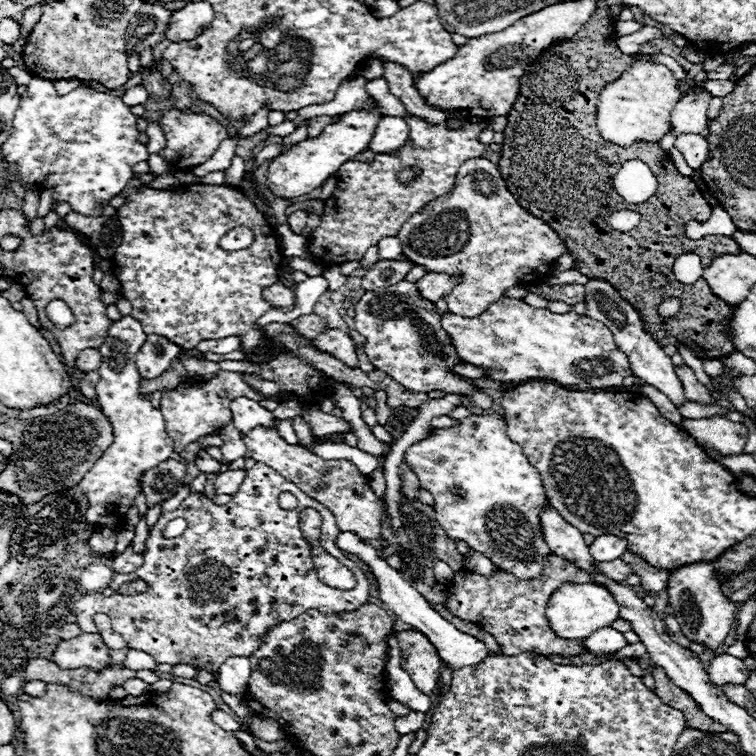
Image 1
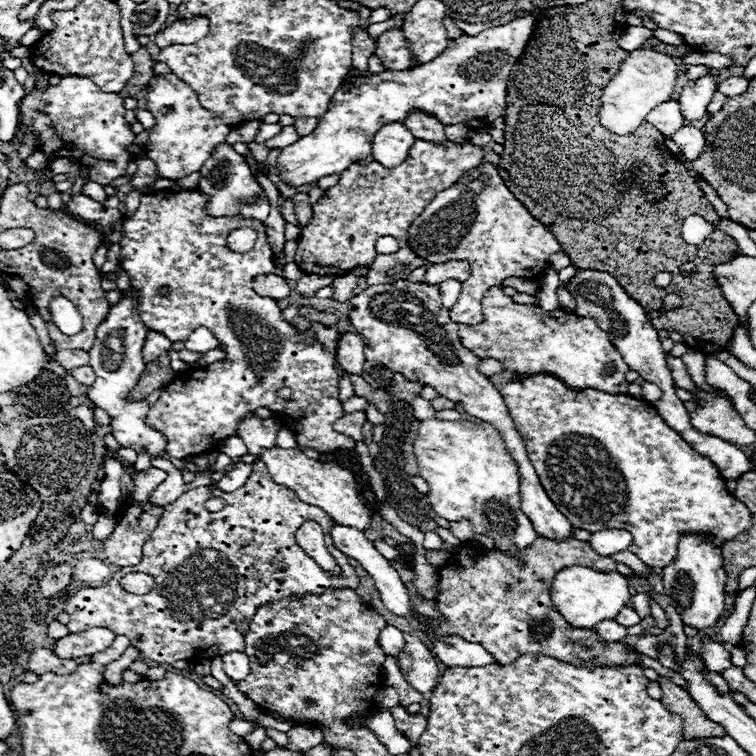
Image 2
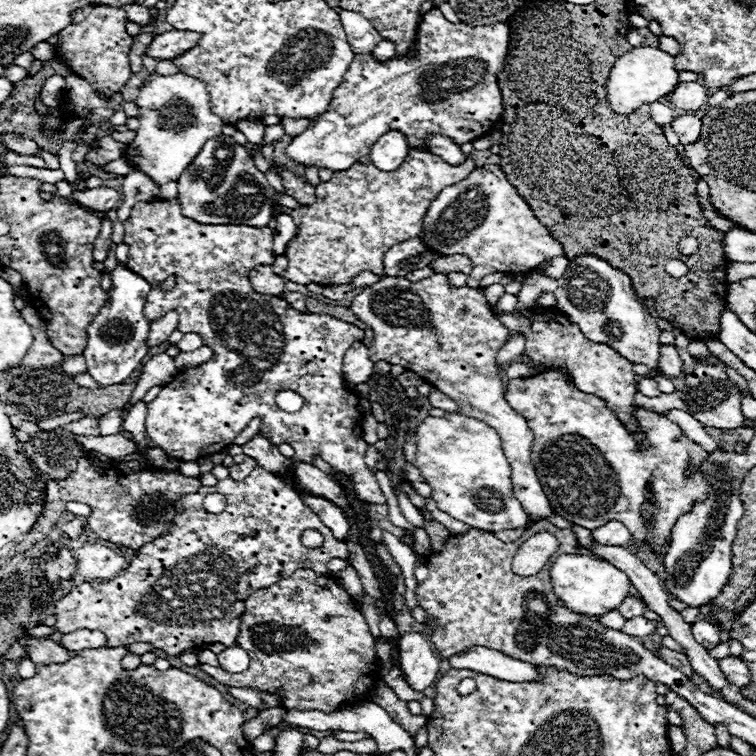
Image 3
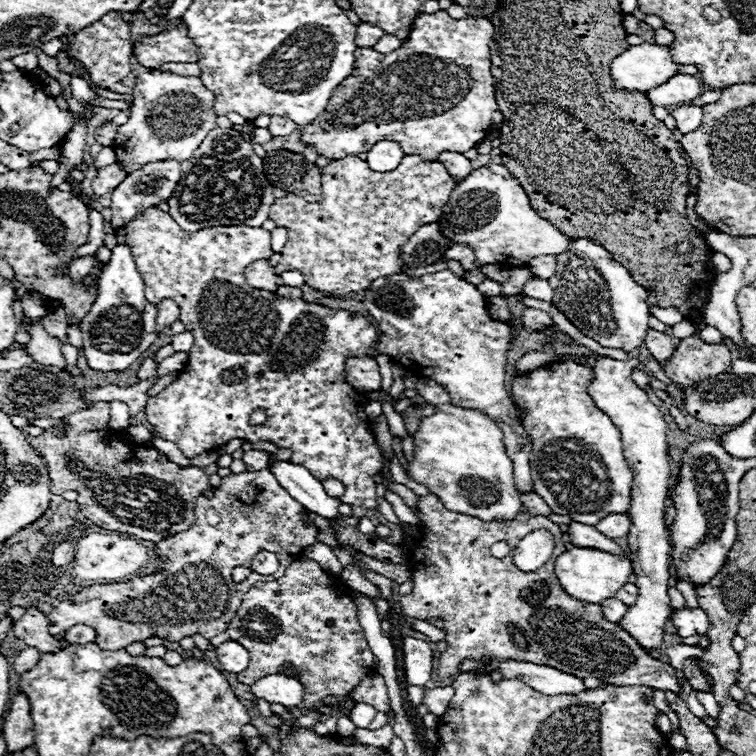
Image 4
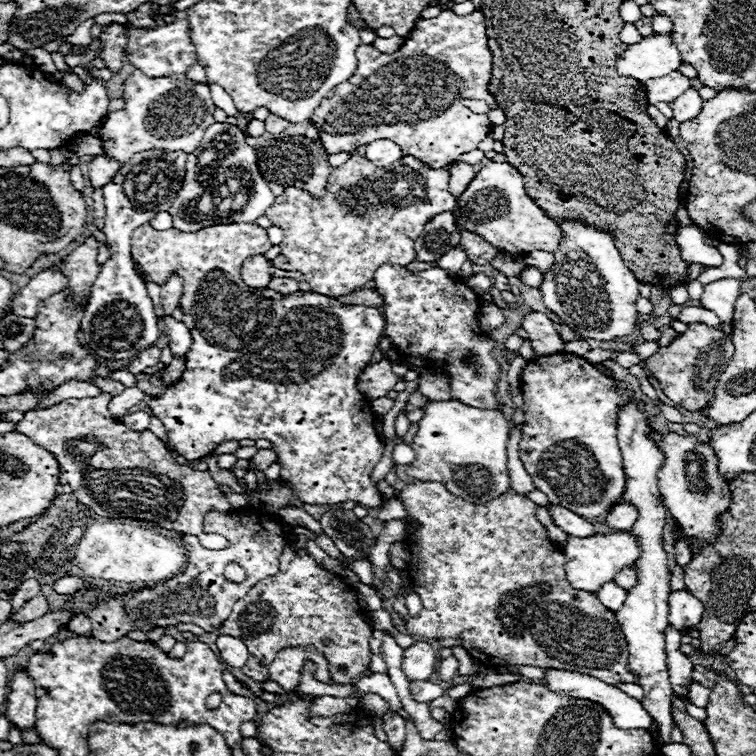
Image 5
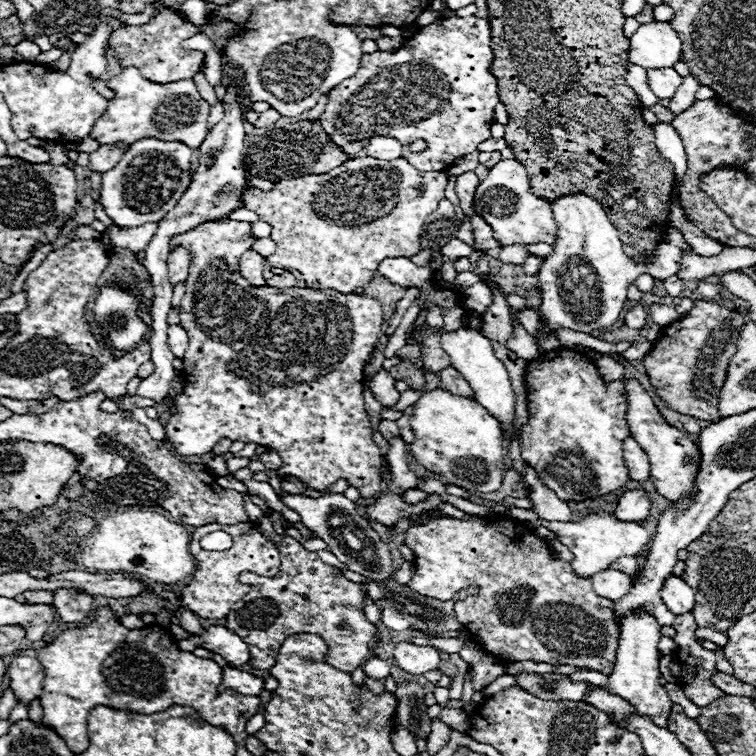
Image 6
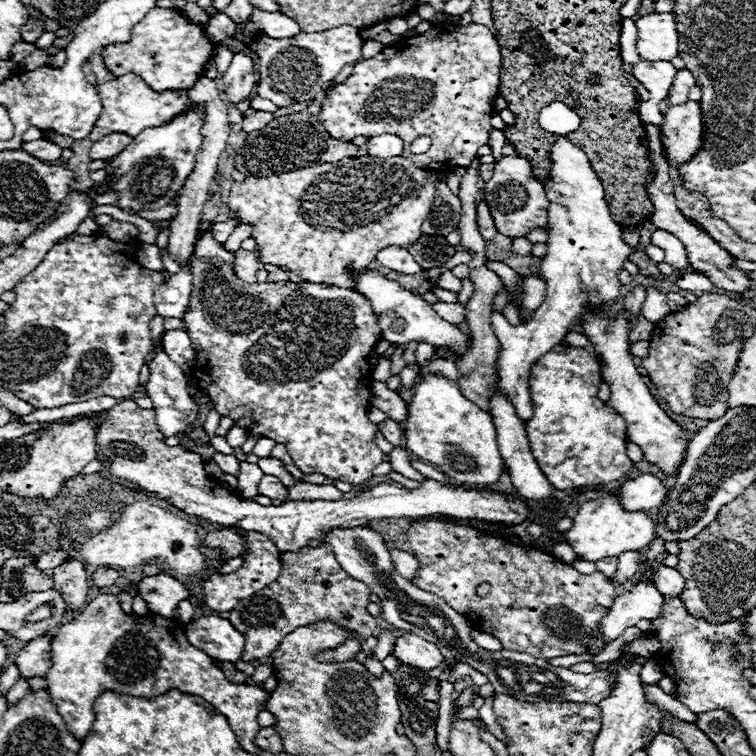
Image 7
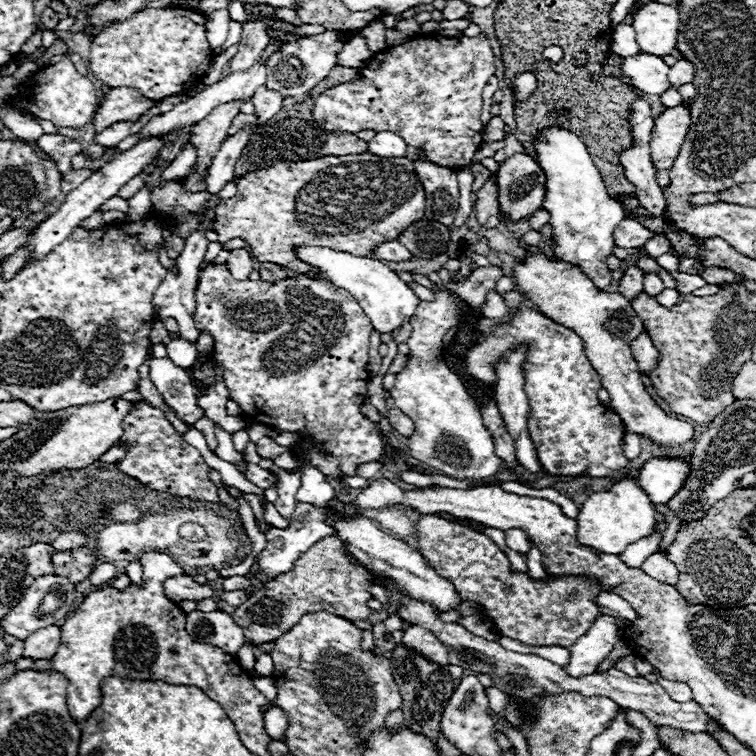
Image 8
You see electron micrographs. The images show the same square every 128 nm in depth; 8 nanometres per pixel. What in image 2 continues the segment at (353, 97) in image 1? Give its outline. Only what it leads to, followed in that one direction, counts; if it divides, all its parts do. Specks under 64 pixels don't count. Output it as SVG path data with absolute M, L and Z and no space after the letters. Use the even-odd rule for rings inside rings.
M356 32L354 34L354 44L352 44L352 70L364 74L366 70L366 58L374 54L374 40L368 36L368 32ZM290 124L290 126L284 126L284 130L282 130L278 136L274 136L272 140L268 140L266 146L268 146L268 148L284 148L284 146L292 144L292 142L298 140L298 138L300 138L300 134L298 134L296 128Z

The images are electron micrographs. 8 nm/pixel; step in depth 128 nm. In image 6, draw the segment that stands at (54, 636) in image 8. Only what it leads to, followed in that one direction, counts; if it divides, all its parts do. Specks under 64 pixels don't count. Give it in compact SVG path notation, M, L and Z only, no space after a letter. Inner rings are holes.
M22 650L12 658L8 668L8 686L16 700L30 706L42 692L44 668L36 658L36 650Z

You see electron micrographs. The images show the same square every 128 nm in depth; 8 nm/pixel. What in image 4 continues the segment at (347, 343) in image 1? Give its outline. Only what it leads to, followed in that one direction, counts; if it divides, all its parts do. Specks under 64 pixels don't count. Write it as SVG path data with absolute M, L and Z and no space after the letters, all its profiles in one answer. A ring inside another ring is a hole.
M370 356L348 358L346 366L344 366L344 374L346 374L348 384L356 392L370 392L370 390L378 390L380 388L378 364Z

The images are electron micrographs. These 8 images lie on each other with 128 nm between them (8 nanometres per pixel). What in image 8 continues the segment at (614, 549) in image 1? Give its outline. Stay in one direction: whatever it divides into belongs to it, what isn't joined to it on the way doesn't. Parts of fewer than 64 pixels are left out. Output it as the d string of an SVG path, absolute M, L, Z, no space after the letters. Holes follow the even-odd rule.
M654 458L642 466L636 484L646 492L652 504L666 504L682 488L688 472L688 458Z

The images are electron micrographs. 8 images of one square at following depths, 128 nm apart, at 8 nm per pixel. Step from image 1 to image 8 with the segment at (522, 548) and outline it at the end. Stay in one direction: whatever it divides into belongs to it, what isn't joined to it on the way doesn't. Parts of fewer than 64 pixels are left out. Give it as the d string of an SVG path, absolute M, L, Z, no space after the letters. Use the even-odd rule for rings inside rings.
M436 292L434 302L420 302L412 318L408 364L396 374L396 384L390 390L390 396L414 422L414 436L408 438L408 454L412 458L444 472L446 476L480 482L492 478L500 470L502 460L494 454L494 440L482 424L482 414L474 396L442 358L442 338L446 330L458 322L456 304L450 296L452 292Z

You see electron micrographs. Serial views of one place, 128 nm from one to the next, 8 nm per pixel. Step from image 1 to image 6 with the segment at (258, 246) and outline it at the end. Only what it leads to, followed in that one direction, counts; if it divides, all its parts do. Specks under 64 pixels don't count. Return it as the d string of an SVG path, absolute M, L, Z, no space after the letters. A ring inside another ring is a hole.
M214 220L196 226L194 230L188 230L184 234L174 234L170 238L170 248L182 246L190 252L190 274L186 282L186 294L182 298L180 306L180 324L184 330L190 334L190 344L184 354L184 376L186 376L186 386L182 394L172 398L172 406L168 408L170 418L164 424L164 434L166 440L172 442L178 454L182 456L202 456L206 452L212 452L212 448L220 442L220 438L230 438L230 440L242 440L242 442L258 442L270 450L276 450L282 458L282 466L276 472L280 478L284 476L294 476L308 488L314 488L318 492L326 492L330 484L336 480L344 478L350 486L354 486L362 498L372 500L380 496L380 462L382 462L382 452L372 440L372 426L368 420L368 414L364 410L364 398L362 398L362 376L364 376L364 364L368 362L374 346L378 344L378 338L382 334L382 324L384 324L384 314L382 306L374 298L358 296L358 294L340 294L336 290L312 290L312 288L288 288L288 290L278 290L272 286L252 286L248 284L240 272L236 270L236 260L248 250L252 250L252 244L258 238L252 234L252 226L248 222L236 222L236 220Z

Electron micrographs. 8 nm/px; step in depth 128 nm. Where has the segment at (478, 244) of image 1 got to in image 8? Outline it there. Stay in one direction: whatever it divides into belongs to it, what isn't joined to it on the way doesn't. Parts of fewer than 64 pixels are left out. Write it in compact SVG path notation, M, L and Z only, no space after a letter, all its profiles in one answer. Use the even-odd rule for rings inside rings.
M514 154L514 156L506 158L496 172L496 184L498 184L500 214L504 218L508 218L510 222L520 222L524 218L530 218L544 204L546 176L544 176L544 170L540 168L540 164L534 158L530 158L528 154Z

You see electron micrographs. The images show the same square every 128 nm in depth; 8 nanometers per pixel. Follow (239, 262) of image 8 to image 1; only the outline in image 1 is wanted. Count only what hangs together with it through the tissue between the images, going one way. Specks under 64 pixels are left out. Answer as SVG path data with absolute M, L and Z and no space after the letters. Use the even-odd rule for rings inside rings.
M280 282L264 288L264 298L266 298L266 302L272 302L274 308L292 308L296 304L294 292Z

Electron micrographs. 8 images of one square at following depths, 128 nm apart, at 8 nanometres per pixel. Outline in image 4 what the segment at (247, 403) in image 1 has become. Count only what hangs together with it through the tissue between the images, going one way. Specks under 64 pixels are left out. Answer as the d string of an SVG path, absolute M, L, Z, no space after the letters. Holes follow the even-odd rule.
M272 462L268 468L280 486L284 486L284 490L288 490L288 494L292 494L292 498L296 498L306 510L326 520L340 518L340 502L336 498L330 498L322 488L322 482L316 480L304 466L292 462Z

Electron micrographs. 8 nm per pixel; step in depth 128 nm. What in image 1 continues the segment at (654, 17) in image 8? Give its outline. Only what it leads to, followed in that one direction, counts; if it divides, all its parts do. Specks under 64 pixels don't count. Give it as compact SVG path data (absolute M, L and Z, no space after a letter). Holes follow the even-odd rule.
M632 62L612 84L606 84L596 106L596 128L606 142L630 146L634 142L660 142L670 130L670 112L682 94L672 72L656 62Z

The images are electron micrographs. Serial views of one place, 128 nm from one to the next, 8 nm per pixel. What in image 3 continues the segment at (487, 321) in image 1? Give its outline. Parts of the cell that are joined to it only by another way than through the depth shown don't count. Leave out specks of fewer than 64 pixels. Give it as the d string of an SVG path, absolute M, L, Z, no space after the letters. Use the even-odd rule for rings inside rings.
M492 284L492 286L486 286L484 288L484 296L488 300L490 306L496 306L498 304L498 298L504 294L504 286L502 284ZM534 308L524 316L498 316L500 322L504 322L506 330L510 336L516 332L526 338L526 348L522 356L532 364L532 366L552 366L558 370L566 370L572 376L572 382L578 390L596 394L608 402L610 408L618 412L618 418L630 428L636 430L632 422L632 412L636 410L634 404L634 394L636 394L636 378L632 374L632 364L622 358L614 348L608 344L592 342L588 340L582 330L570 322L558 308Z

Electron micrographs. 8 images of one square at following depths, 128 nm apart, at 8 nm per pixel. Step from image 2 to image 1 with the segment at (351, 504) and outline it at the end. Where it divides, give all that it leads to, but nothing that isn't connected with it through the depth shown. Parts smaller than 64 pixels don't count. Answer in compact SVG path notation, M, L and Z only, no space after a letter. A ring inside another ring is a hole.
M278 426L252 428L244 436L244 444L246 444L244 458L252 458L256 462L272 466L280 476L296 484L304 494L328 506L328 510L332 510L332 514L336 516L336 526L340 532L352 532L360 540L376 540L382 536L384 502L374 494L372 486L368 484L368 478L350 460L324 460L308 452L300 444L288 444L278 434Z

